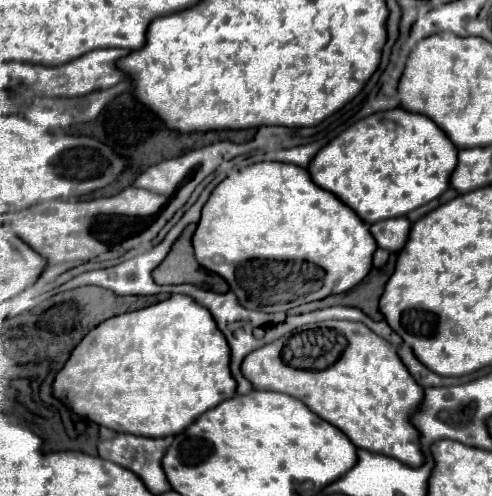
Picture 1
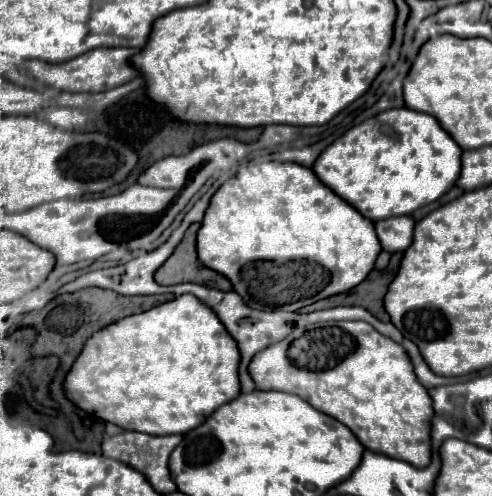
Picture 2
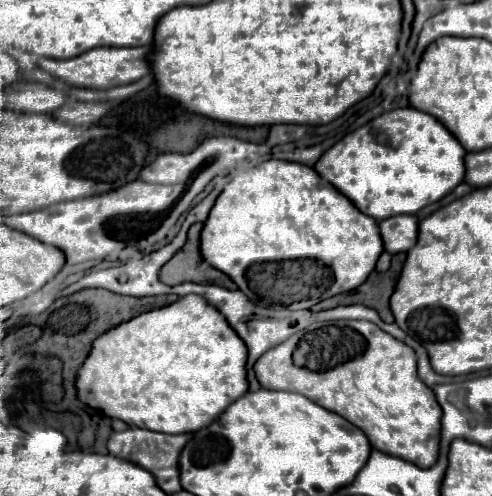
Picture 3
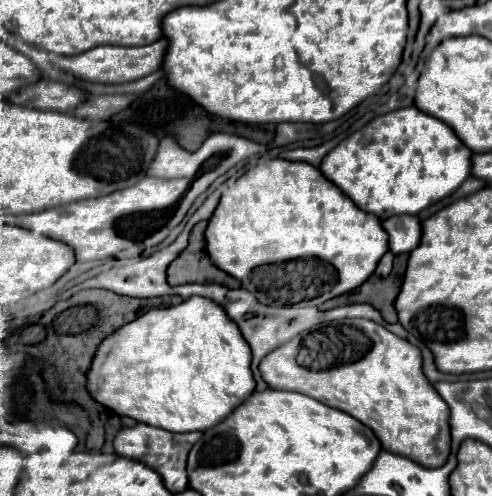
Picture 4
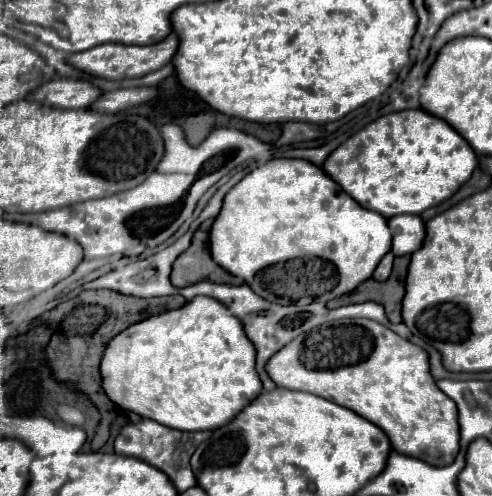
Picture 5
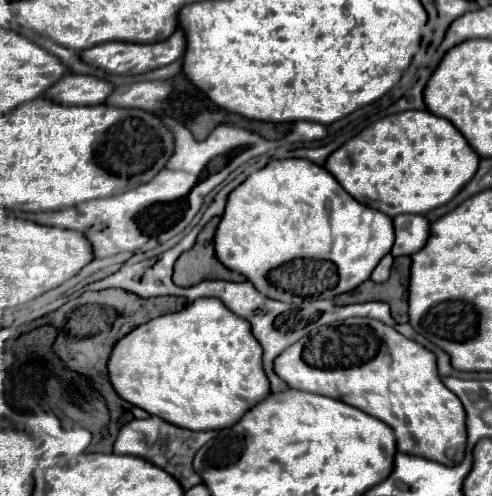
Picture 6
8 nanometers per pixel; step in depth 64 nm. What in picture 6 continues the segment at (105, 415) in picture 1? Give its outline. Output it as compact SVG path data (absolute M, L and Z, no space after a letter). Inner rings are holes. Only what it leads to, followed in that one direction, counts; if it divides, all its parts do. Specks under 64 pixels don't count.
M200 298L180 312L138 326L116 344L108 370L112 386L124 400L188 430L220 430L232 426L244 412L270 394L270 384L262 368L262 348L254 340L248 320L238 318L216 298Z

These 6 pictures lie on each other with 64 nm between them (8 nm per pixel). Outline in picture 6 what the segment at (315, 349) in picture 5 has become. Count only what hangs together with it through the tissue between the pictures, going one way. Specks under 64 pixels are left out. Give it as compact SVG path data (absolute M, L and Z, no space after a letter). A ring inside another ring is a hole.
M346 318L330 328L320 330L314 336L304 336L292 348L286 348L276 358L276 374L286 380L296 390L324 394L346 404L352 404L378 420L390 424L396 432L398 452L424 456L436 460L444 466L456 466L464 460L466 450L466 410L460 398L450 392L440 376L436 366L436 356L420 346L418 342L402 336L392 326L372 320L372 318Z

